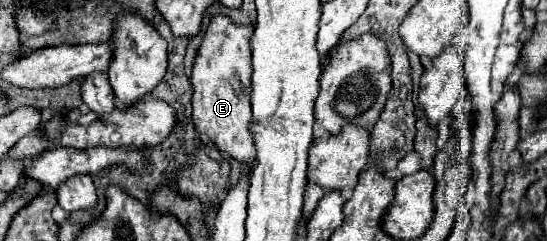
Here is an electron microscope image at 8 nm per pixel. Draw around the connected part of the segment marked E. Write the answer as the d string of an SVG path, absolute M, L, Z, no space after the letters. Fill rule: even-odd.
M225 16L211 20L203 44L199 48L191 84L193 84L193 122L201 142L213 142L225 158L233 158L245 166L255 160L251 140L251 44L253 26L237 26Z

